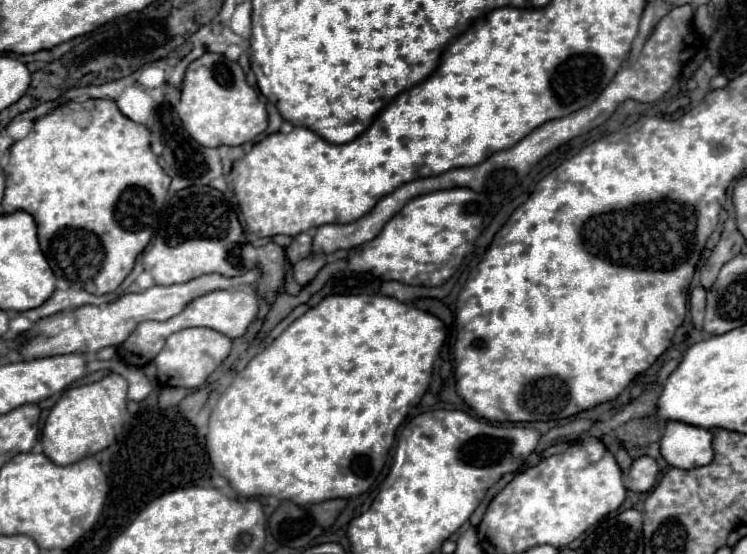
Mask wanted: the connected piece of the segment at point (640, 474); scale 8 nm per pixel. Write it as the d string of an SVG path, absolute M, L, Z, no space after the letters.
M638 457L626 475L626 487L630 491L644 493L654 487L656 477L658 477L656 461L652 457Z

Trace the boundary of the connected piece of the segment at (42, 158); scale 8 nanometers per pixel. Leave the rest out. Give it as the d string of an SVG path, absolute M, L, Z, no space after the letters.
M110 99L68 103L36 119L32 131L10 147L4 175L4 213L16 209L30 213L38 225L40 247L56 277L64 277L72 287L92 295L112 293L128 277L136 257L152 237L156 217L170 187L170 177L162 171L158 157L150 149L150 131L122 115Z

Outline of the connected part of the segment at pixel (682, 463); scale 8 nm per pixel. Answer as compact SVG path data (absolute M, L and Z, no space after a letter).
M668 421L660 439L660 453L668 465L694 469L712 461L712 431L682 421Z

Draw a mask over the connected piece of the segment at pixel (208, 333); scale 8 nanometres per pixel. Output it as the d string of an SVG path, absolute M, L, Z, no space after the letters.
M192 327L172 333L166 339L164 349L154 359L158 367L158 381L164 387L188 387L188 389L200 387L210 377L210 373L214 373L216 367L228 357L230 349L232 349L232 341L214 329Z

